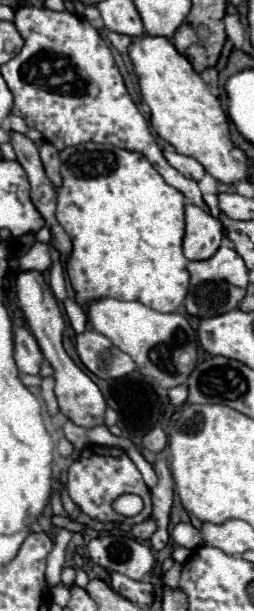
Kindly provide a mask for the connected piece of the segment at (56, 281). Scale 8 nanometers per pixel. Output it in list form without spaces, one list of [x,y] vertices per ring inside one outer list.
[[[52,248],[52,268],[50,268],[50,288],[52,288],[52,294],[54,296],[64,296],[66,298],[66,278],[64,278],[64,268],[60,264],[60,258],[58,258],[58,252]]]

